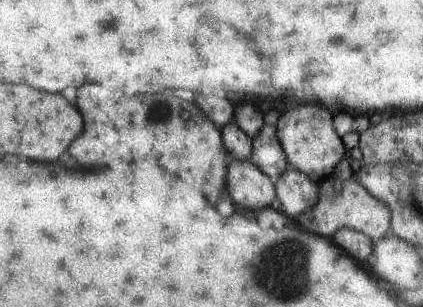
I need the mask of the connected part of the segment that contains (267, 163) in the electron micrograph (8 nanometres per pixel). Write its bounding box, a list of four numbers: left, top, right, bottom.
[253,126,291,182]

